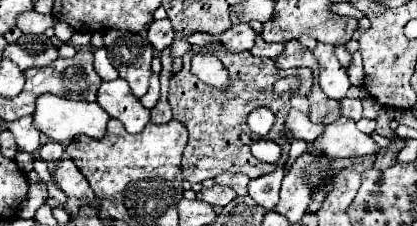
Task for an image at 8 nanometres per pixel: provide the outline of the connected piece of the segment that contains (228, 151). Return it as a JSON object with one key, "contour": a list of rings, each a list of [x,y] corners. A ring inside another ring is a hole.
{"contour":[[[223,44],[211,46],[207,48],[211,54],[215,54],[223,66],[229,72],[229,86],[227,90],[217,90],[213,86],[203,84],[197,76],[191,74],[189,70],[189,62],[193,56],[193,50],[189,50],[183,56],[183,70],[171,76],[171,84],[169,84],[169,104],[173,108],[173,118],[179,120],[187,132],[189,132],[189,144],[183,152],[183,160],[181,160],[181,170],[183,170],[183,180],[187,182],[203,182],[207,178],[215,178],[221,172],[241,172],[247,174],[249,178],[259,178],[263,174],[273,172],[275,168],[283,168],[285,160],[287,160],[287,152],[289,152],[289,144],[287,140],[283,140],[283,136],[279,136],[279,132],[283,130],[287,112],[291,110],[289,104],[289,96],[281,96],[273,92],[273,86],[277,80],[285,78],[285,76],[297,76],[301,80],[299,88],[303,94],[309,94],[311,90],[311,70],[309,68],[293,68],[293,70],[279,70],[275,68],[273,60],[263,60],[263,58],[255,58],[251,56],[251,52],[239,52],[239,54],[231,54],[227,52],[227,48],[223,48]],[[253,108],[269,108],[275,114],[275,122],[273,128],[267,136],[257,136],[255,132],[249,130],[247,126],[247,116]],[[255,140],[273,140],[273,142],[281,142],[281,158],[273,164],[261,162],[251,154],[251,144]]]}

